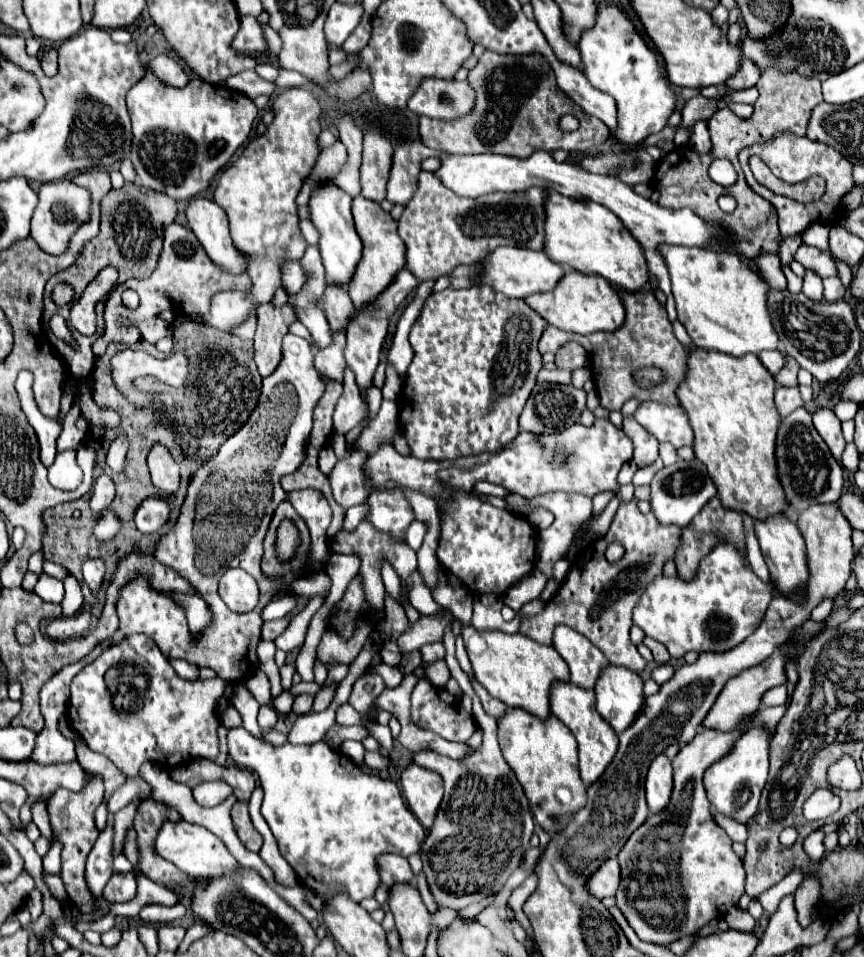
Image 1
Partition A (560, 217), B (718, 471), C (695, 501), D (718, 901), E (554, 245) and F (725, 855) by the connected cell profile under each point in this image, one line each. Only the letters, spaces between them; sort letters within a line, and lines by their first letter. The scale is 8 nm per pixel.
A E
B
C
D F

